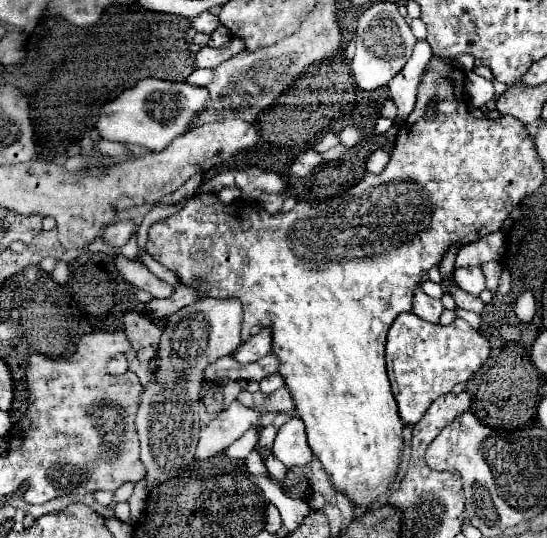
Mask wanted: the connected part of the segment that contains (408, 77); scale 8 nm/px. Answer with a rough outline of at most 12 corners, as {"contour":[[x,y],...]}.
{"contour":[[417,41],[407,65],[389,81],[397,121],[415,105],[421,73],[431,59],[427,41]]}

